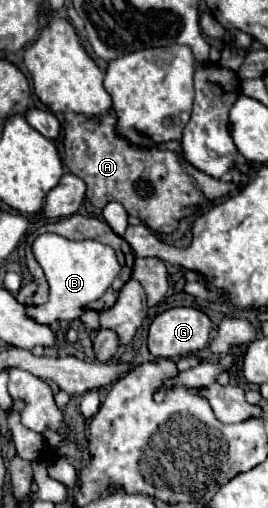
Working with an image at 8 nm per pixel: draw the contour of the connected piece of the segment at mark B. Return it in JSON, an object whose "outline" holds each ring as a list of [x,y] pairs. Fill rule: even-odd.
{"outline":[[[41,234],[33,242],[33,254],[41,264],[49,285],[49,302],[29,306],[29,316],[41,324],[55,320],[79,320],[87,312],[87,304],[99,300],[120,272],[115,250],[97,240],[69,240],[57,234]]]}

